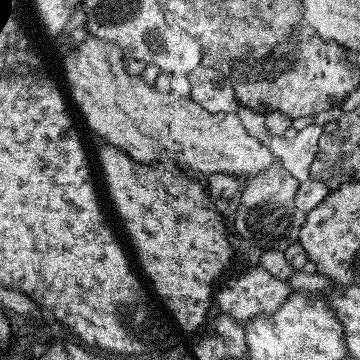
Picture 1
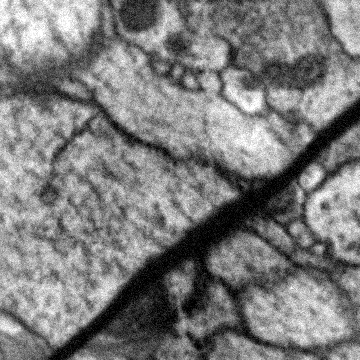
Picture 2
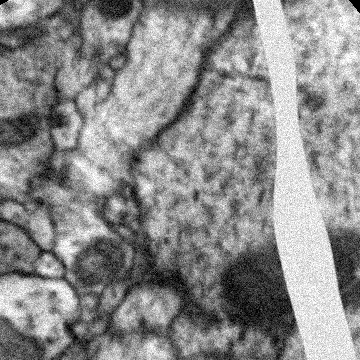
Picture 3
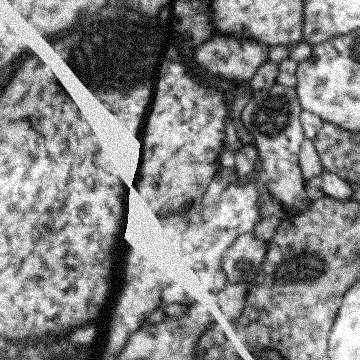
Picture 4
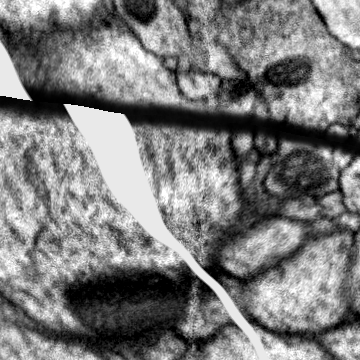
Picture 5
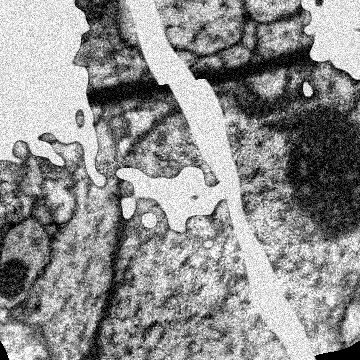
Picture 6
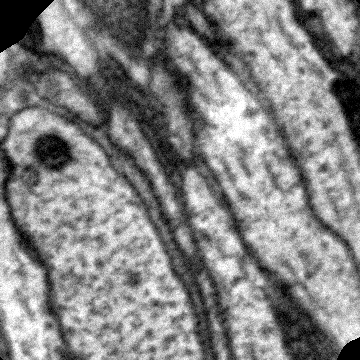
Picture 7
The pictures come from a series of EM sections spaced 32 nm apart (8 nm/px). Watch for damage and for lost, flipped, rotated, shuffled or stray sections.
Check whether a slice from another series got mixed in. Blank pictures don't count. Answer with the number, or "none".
7

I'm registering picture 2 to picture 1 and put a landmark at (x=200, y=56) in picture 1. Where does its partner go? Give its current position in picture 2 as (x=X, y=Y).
(x=230, y=56)

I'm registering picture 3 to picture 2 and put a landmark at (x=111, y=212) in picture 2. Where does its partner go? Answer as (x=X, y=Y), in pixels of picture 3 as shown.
(x=245, y=151)

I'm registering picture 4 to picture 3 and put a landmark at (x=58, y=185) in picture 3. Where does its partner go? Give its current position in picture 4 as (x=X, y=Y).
(x=284, y=198)

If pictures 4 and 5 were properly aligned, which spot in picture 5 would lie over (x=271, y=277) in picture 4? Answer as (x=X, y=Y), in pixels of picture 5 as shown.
(x=263, y=73)

